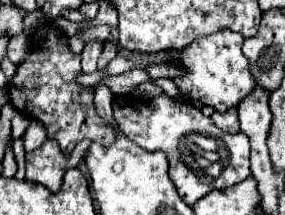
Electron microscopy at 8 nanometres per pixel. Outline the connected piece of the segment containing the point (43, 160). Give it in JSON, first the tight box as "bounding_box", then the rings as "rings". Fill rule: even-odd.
{"bounding_box":[25,140,69,192],"rings":[[[47,140],[31,154],[25,154],[25,162],[27,162],[27,174],[25,174],[27,180],[43,184],[51,192],[57,192],[61,188],[61,178],[69,166],[67,166],[67,154],[63,154],[63,150],[55,146],[55,142]]]}

